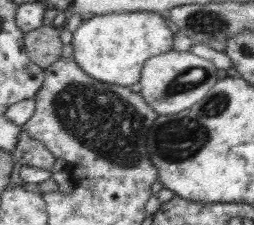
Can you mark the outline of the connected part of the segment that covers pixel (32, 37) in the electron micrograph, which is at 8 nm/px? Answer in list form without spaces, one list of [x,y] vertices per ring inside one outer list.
[[[42,25],[28,31],[23,38],[24,50],[30,60],[45,69],[62,54],[61,28]]]

